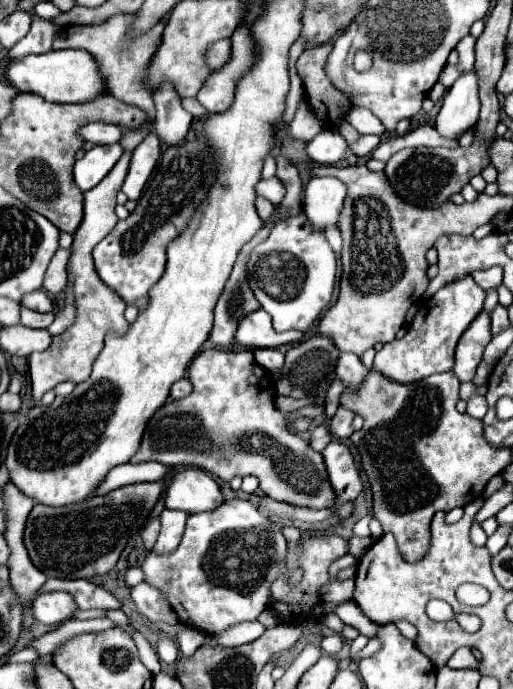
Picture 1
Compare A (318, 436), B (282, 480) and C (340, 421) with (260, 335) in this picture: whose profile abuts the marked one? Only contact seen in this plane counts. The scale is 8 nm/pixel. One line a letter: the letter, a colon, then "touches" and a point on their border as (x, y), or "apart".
A: apart
B: touches (244, 347)
C: apart

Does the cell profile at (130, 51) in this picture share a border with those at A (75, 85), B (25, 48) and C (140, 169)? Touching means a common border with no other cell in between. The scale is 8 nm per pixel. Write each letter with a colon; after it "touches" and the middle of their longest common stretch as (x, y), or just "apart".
A: touches (91, 57)
B: touches (55, 37)
C: touches (141, 141)

